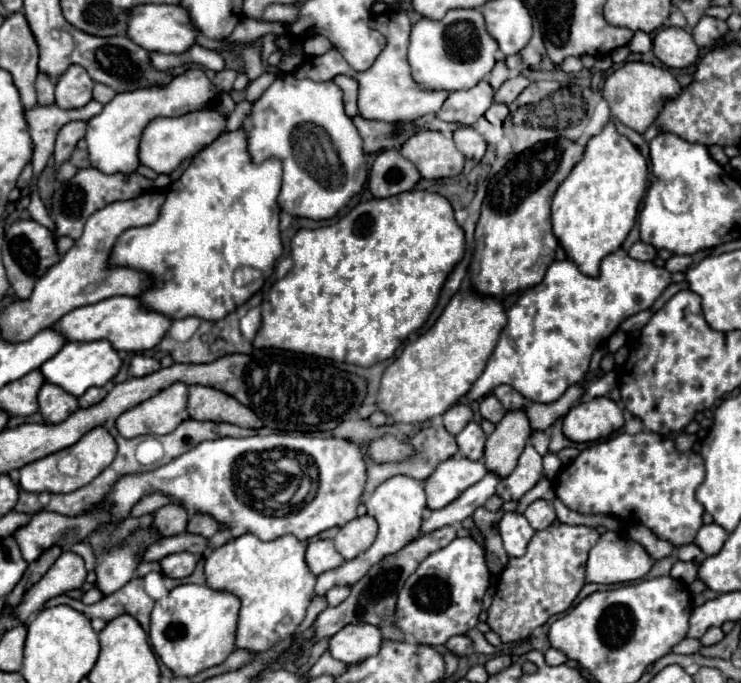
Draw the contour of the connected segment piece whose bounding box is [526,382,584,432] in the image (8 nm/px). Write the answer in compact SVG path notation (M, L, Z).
M582 382L570 386L566 390L566 394L562 398L558 398L556 402L550 404L540 404L540 402L532 402L526 408L526 416L530 420L530 428L532 432L542 432L546 428L550 428L558 418L566 416L568 410L578 404L578 400L582 398Z

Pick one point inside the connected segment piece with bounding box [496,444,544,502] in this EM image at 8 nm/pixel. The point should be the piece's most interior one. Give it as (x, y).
(529, 470)

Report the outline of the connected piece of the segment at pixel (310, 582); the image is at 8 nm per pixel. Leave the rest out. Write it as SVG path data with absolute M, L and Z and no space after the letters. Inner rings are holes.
M244 534L240 538L230 540L228 544L216 548L210 558L205 559L204 575L210 588L214 590L226 590L240 598L240 614L238 614L238 630L236 630L236 646L246 648L252 652L266 652L274 648L274 644L280 644L294 636L296 628L304 620L306 608L310 600L314 598L314 584L316 576L310 572L306 560L306 544L298 538L286 534L272 542L264 542L256 538L254 534Z

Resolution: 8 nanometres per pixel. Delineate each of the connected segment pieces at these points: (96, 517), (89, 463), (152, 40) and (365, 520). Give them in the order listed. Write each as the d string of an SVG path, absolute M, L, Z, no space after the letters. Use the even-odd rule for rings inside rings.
M106 508L94 510L94 512L90 512L90 514L80 514L80 516L74 516L74 518L62 516L62 514L54 514L54 512L48 512L48 510L40 510L40 512L34 514L34 518L32 518L24 528L16 530L14 538L16 538L16 542L18 542L20 550L22 550L24 560L26 560L26 562L34 562L36 558L40 558L40 556L42 556L46 550L50 550L52 546L60 546L62 550L68 550L72 544L86 540L88 534L90 534L92 530L96 530L98 524L104 524L104 522L108 522L108 520L110 520L110 516L108 516Z
M98 426L90 432L86 432L74 446L64 448L60 452L54 452L46 458L40 458L40 460L30 462L24 468L20 468L18 470L18 484L22 490L34 492L34 494L40 494L40 492L50 492L50 494L74 492L74 490L86 486L88 482L92 482L106 466L110 466L110 462L116 456L116 450L118 450L118 446L116 446L114 436L104 426Z
M146 4L136 6L130 12L130 26L128 36L138 42L148 52L162 52L162 54L182 54L190 46L196 44L198 28L190 20L190 14L182 6L168 6L168 4Z
M360 516L350 520L346 526L340 528L340 532L334 538L334 546L336 550L346 558L356 558L358 554L366 552L374 538L376 538L376 520L372 516Z

